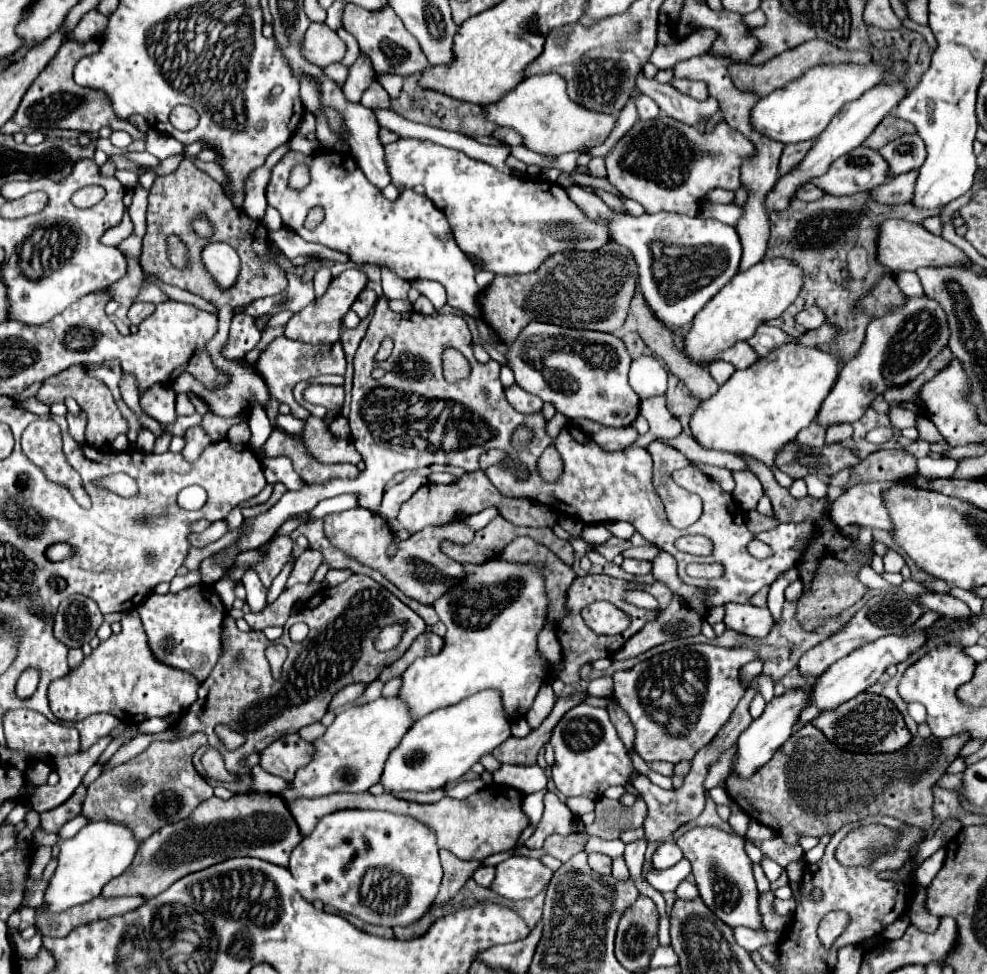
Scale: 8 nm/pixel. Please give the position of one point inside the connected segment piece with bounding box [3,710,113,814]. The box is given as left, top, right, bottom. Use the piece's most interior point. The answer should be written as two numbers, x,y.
27,731

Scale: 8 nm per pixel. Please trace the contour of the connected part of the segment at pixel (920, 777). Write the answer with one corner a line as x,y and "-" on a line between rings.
807,724
791,734
791,738
783,744
783,750
777,750
775,758
771,758
771,762
763,766
755,778
751,778
751,782
727,782
727,792
753,820
773,828
791,846
797,846
801,836
833,836
841,826
877,814
897,818
913,828
919,828
927,836
933,828
933,786
967,742
967,734
951,738
913,738
897,752
869,756
839,750
813,724

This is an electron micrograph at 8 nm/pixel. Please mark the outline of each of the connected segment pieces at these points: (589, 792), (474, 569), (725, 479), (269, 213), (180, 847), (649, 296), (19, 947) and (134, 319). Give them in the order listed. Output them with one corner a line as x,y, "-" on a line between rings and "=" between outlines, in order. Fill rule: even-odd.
587,704
571,708
553,728
551,746
555,750
551,778
563,796
585,796
597,800
607,786
623,786
629,778
629,772
633,770
627,750
617,736
617,730
611,724
605,708
593,708
=
501,560
463,566
467,578
433,606
447,626
441,654
415,660
403,672
403,686
397,696
407,702
409,716
419,720
433,710
459,704
481,690
497,690
507,718
521,718
547,678
547,668
537,654
537,634
543,628
549,604
543,576
531,564
=
693,462
693,464
697,464
699,466
699,470
703,472
703,474
707,474
711,480
715,480
715,482
719,482
721,484
721,488
725,490
725,492
733,492
733,488
735,488
735,480
733,480
733,476
731,476
731,472
727,470
727,468
717,468
717,466
707,466
707,464
699,464
699,462
=
267,206
267,210
265,212
265,217
263,220
266,228
270,230
276,231
282,228
281,216
279,212
275,210
275,208
271,208
271,206
=
249,794
235,796
227,802
213,796
201,802
189,818
171,826
163,826
147,840
141,840
131,866
121,876
107,882
107,886
103,888
103,896
139,894
145,898
153,898
185,874
237,856
253,856
271,864
287,866
289,856
299,840
303,840
303,836
299,836
299,828
295,826
287,804
279,796
=
569,186
565,190
585,216
591,220
605,218
609,238
633,252
639,264
641,294
653,316
665,324
671,334
677,334
683,326
691,324
701,306
705,306
739,272
741,242
737,230
729,224
683,214
631,216
609,208
599,196
585,192
581,186
=
37,928
37,934
33,936
30,940
18,939
18,937
14,937
14,930
8,929
8,936
11,944
13,945
16,953
19,956
23,956
25,958
34,958
41,947
41,930
=
133,302
131,308
129,308
131,324
135,324
135,326
141,324
149,314
153,314
153,310
155,310
155,306
149,304
149,302

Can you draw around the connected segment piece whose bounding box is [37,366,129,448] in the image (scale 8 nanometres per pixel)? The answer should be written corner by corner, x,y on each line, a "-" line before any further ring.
73,366
71,370
65,370
63,374
57,374
55,378
47,378
47,382
43,382
41,390
37,392
37,398
43,402
43,404
55,404
57,400
65,400
67,396
75,398
77,404
81,406
81,410
87,414
87,428
85,428
85,436
87,436
87,442
95,448
101,448
101,446
109,446
115,436
119,434
127,434
129,430
129,424
127,420
121,416
113,396
111,396
111,390
97,378
91,378
85,374
85,368
81,366

